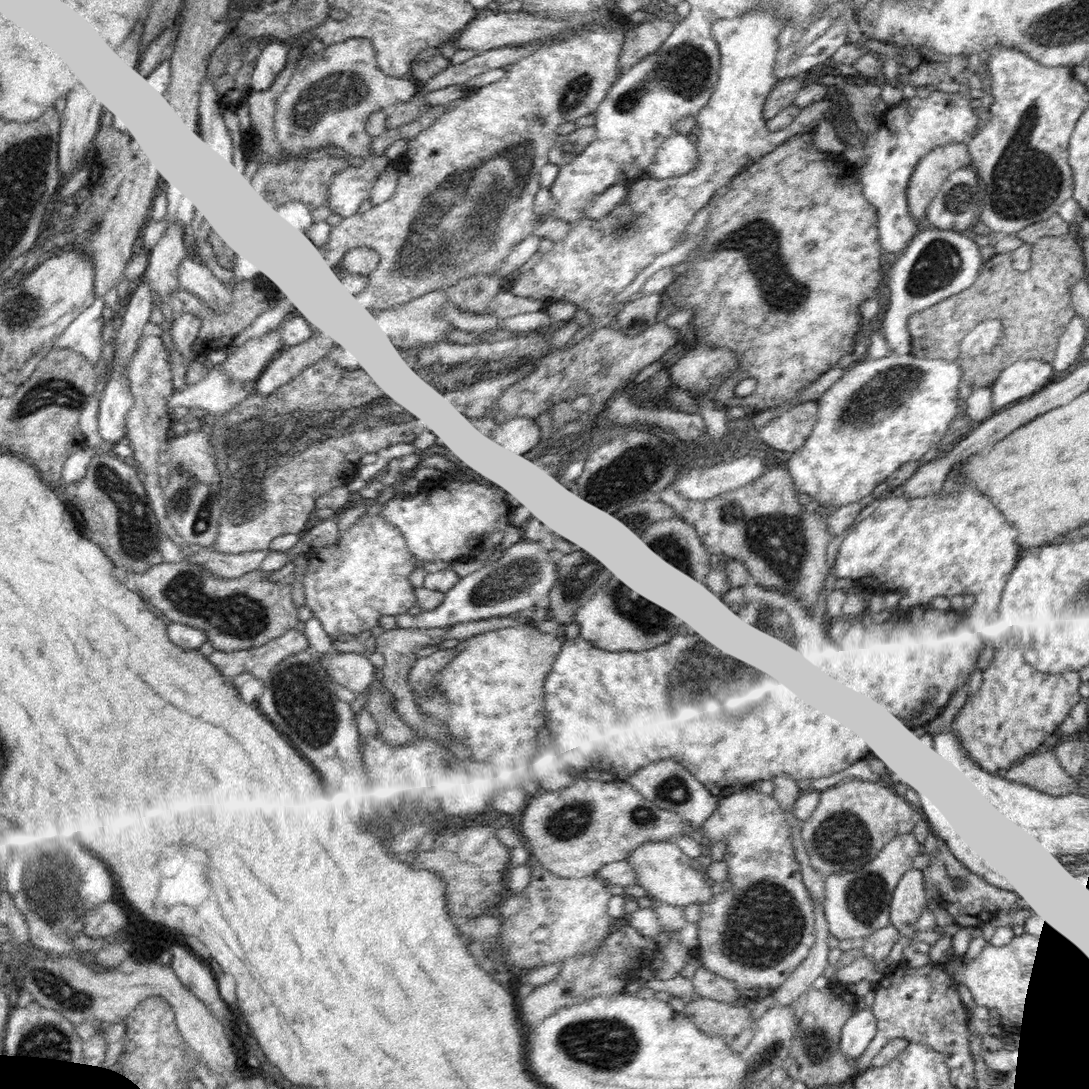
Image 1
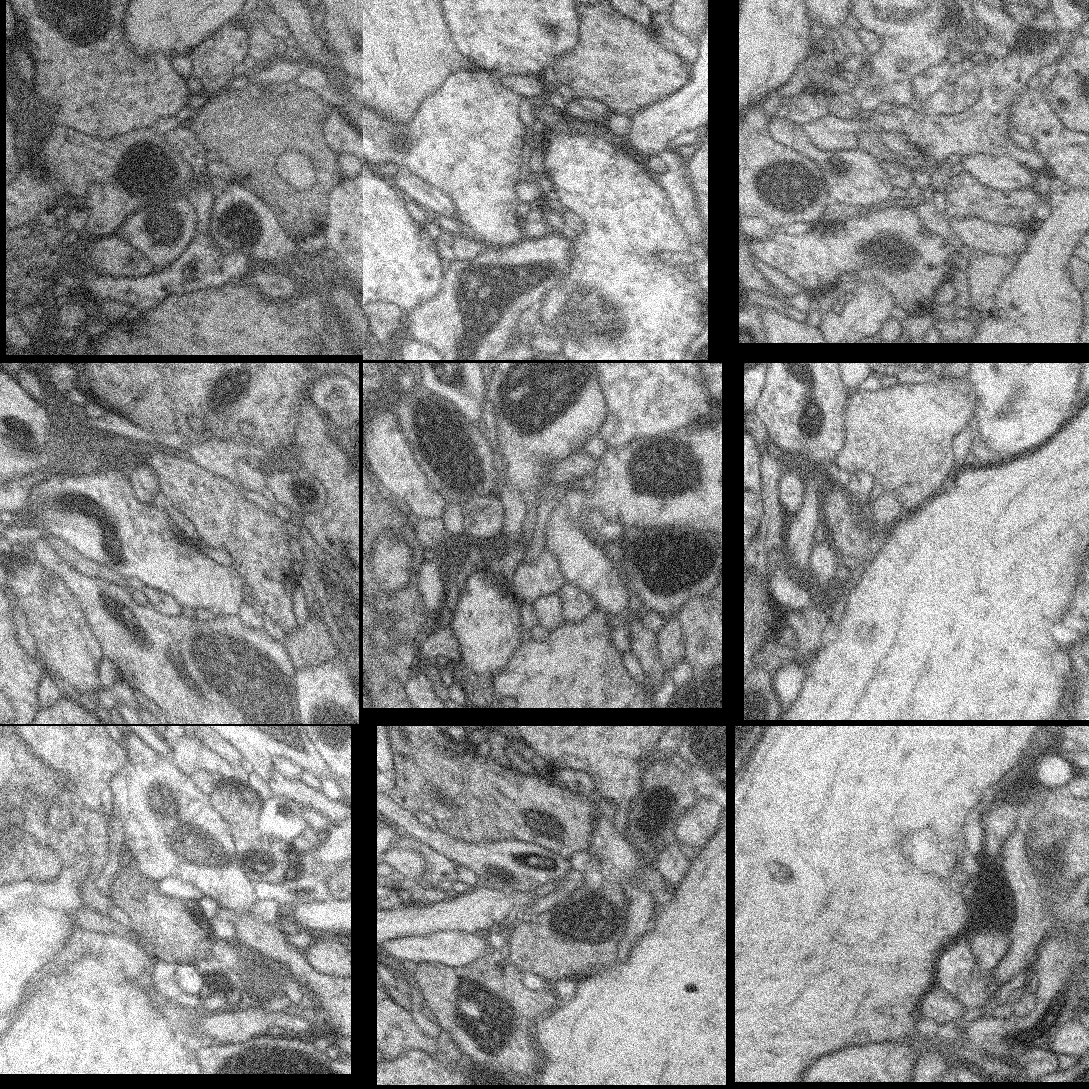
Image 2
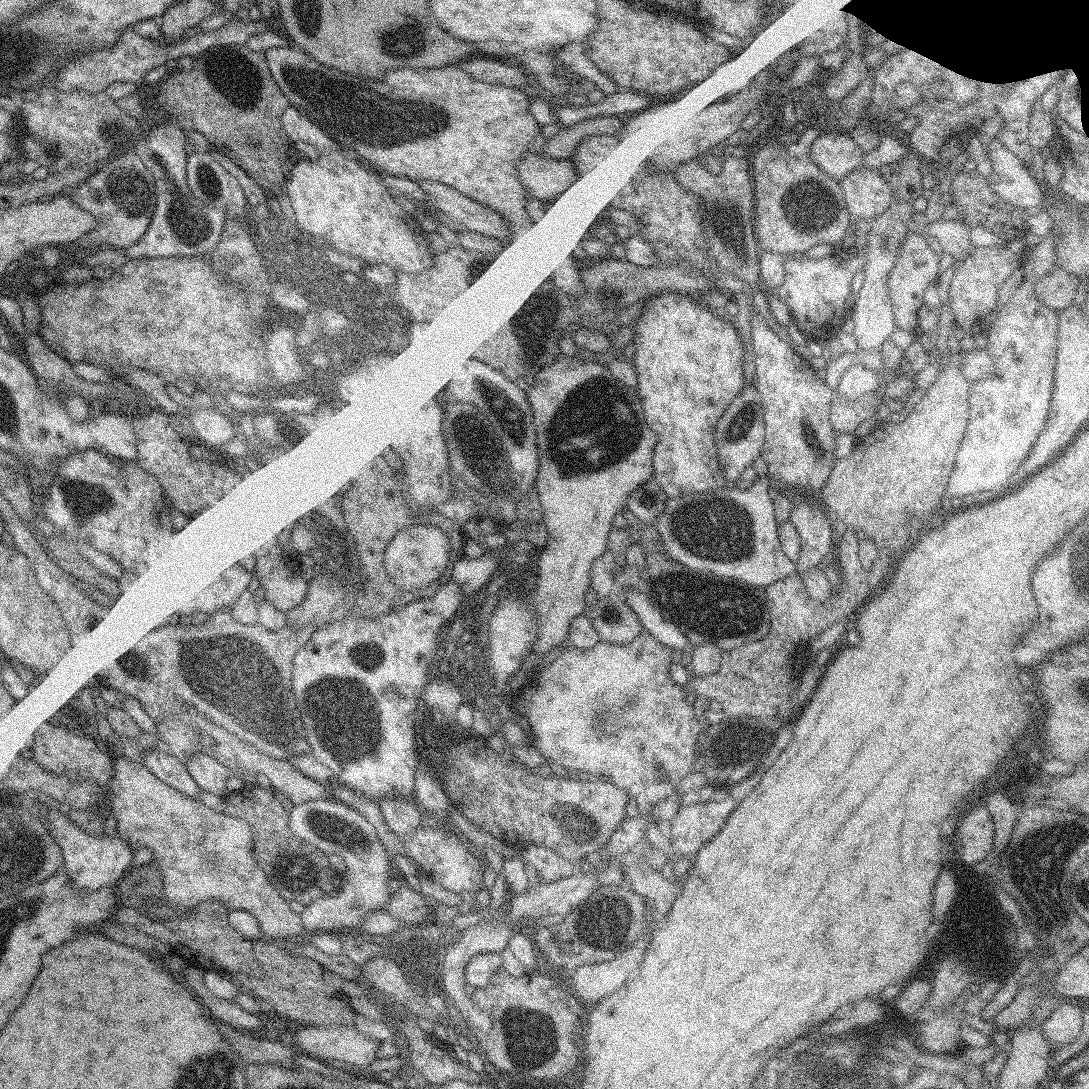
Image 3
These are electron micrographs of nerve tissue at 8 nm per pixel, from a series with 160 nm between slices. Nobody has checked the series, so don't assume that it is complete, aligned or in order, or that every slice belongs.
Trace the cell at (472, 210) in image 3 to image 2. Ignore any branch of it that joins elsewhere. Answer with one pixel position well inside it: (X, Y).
(416, 188)

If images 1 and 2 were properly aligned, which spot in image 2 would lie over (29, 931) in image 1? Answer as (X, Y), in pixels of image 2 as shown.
(1031, 998)

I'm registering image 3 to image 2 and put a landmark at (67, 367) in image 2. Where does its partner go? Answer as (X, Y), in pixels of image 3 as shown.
(44, 325)

